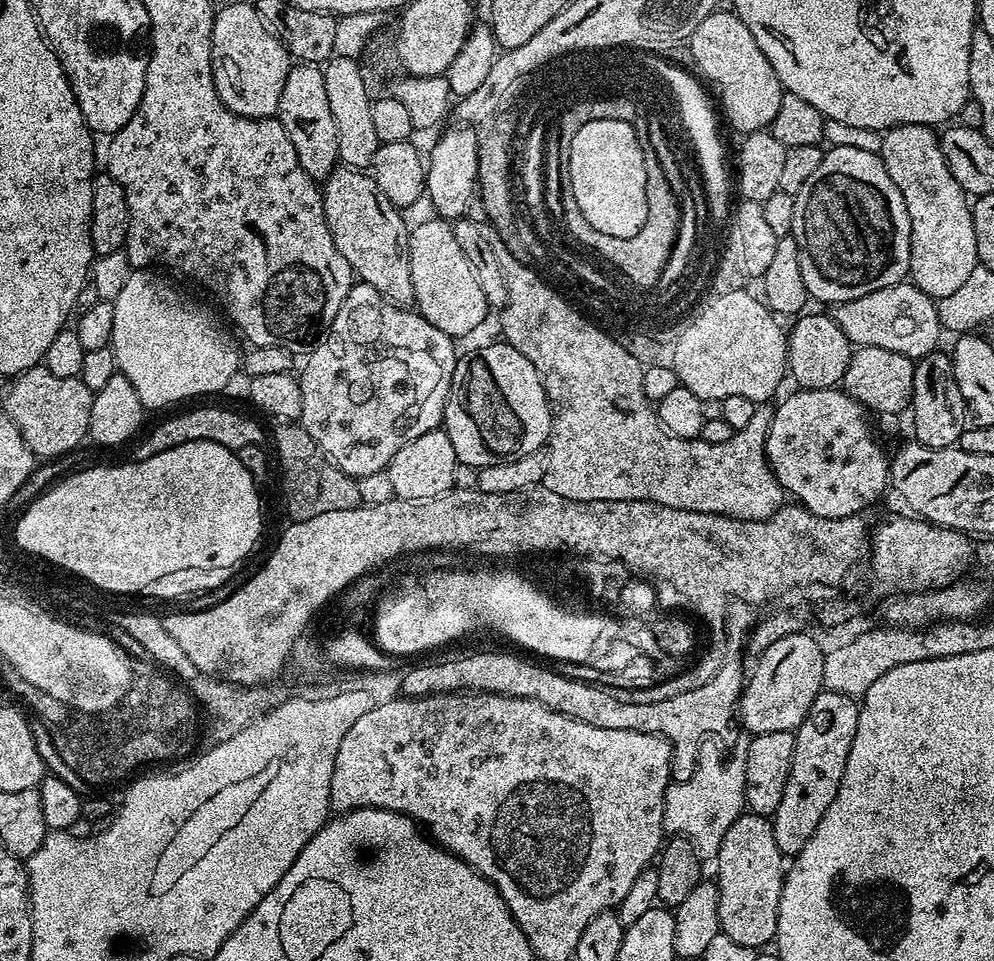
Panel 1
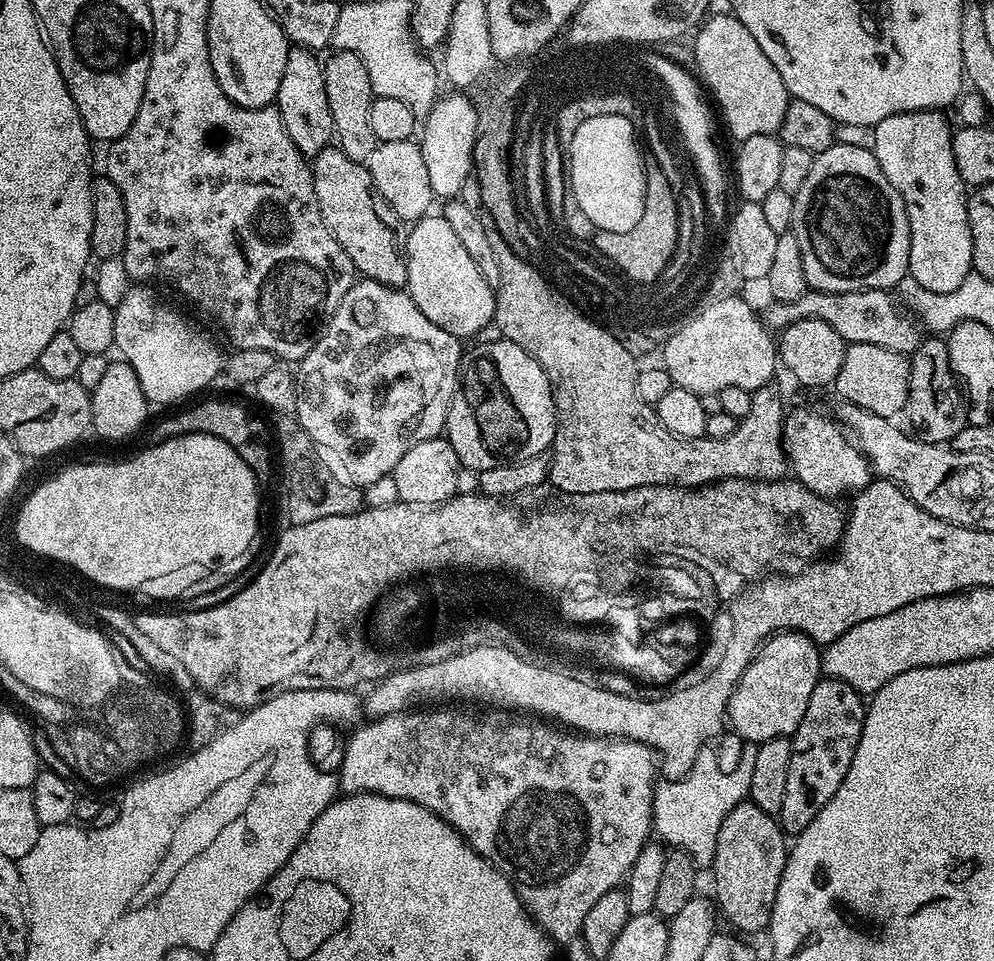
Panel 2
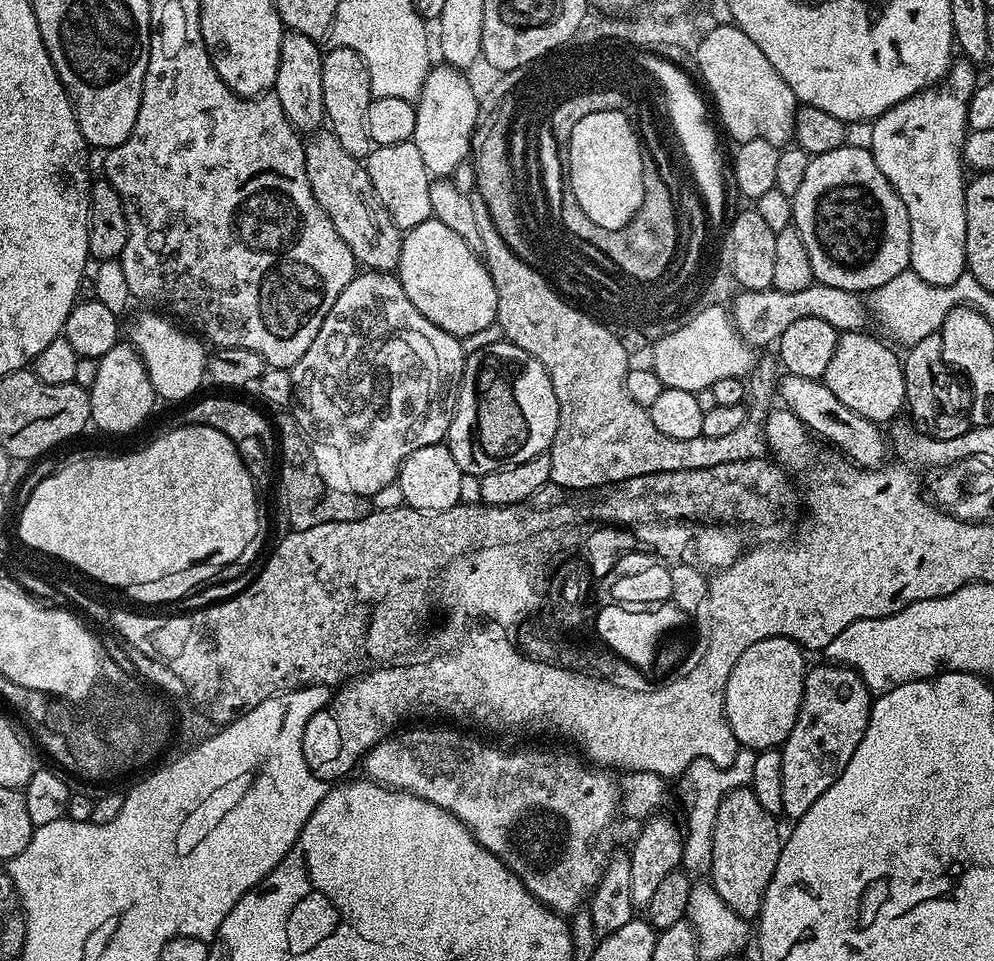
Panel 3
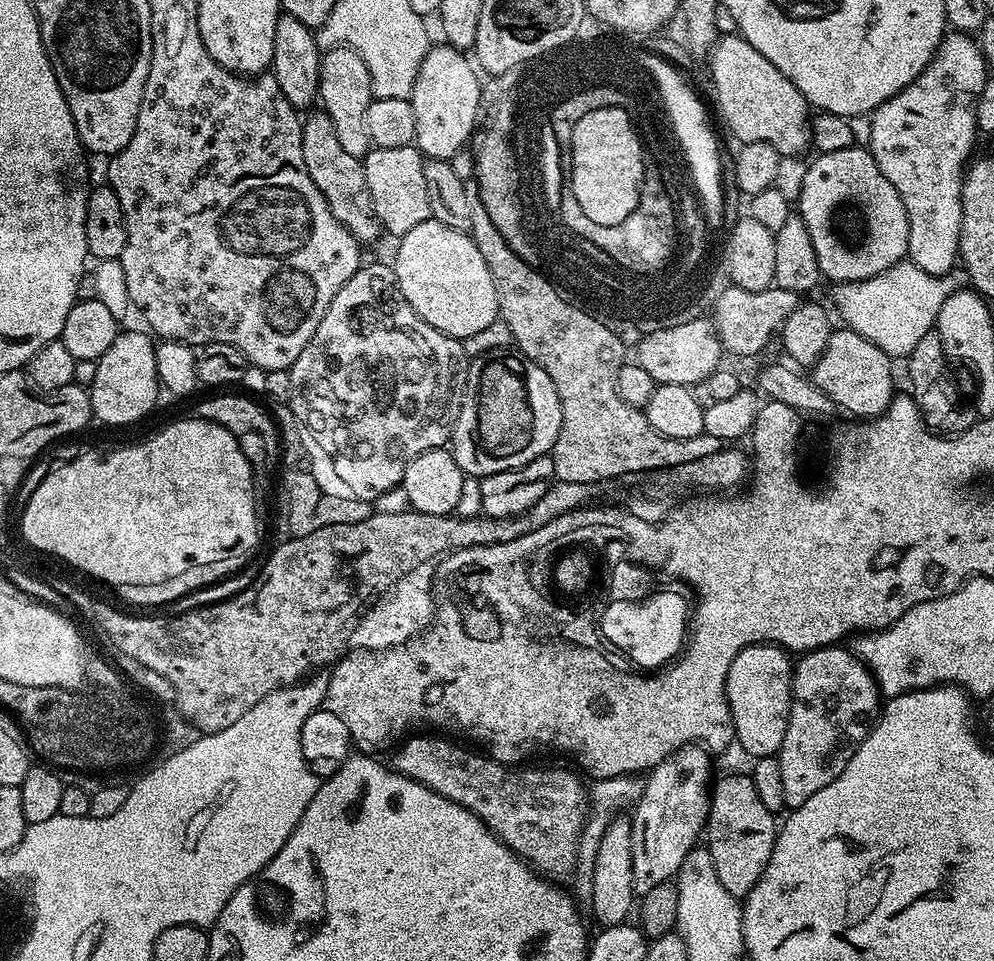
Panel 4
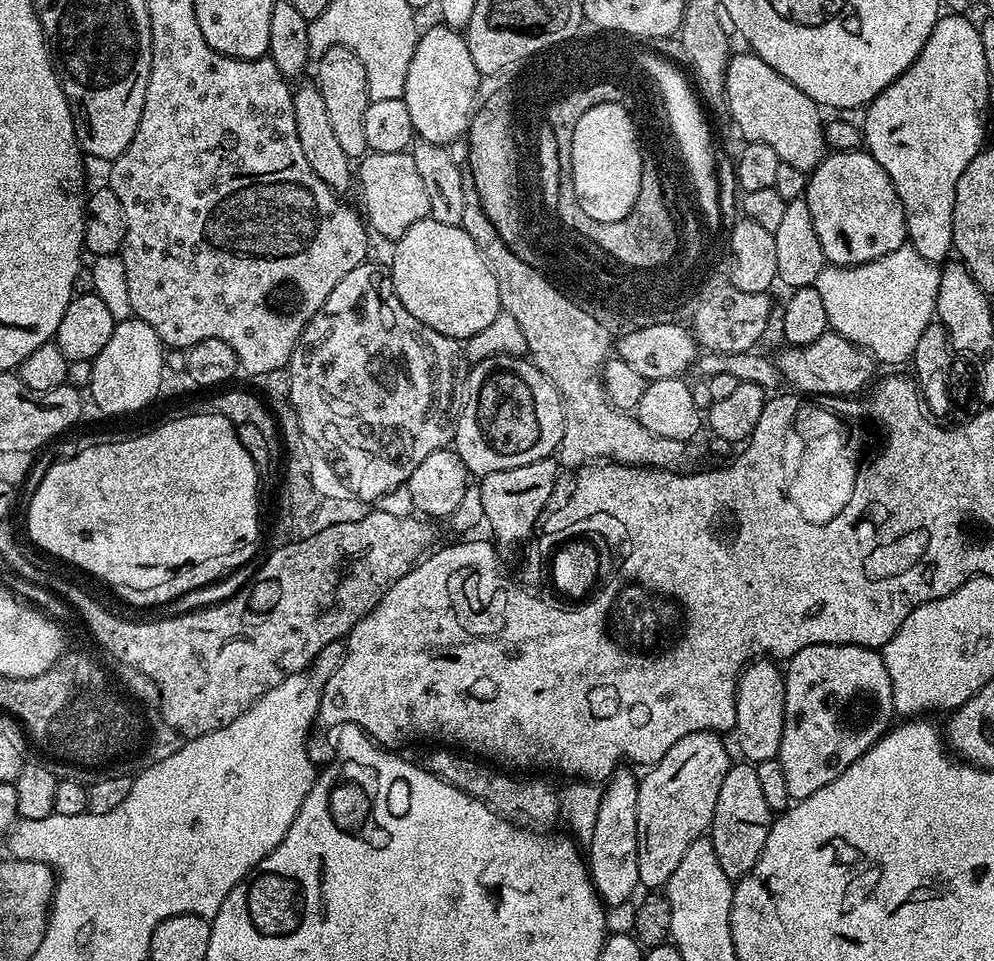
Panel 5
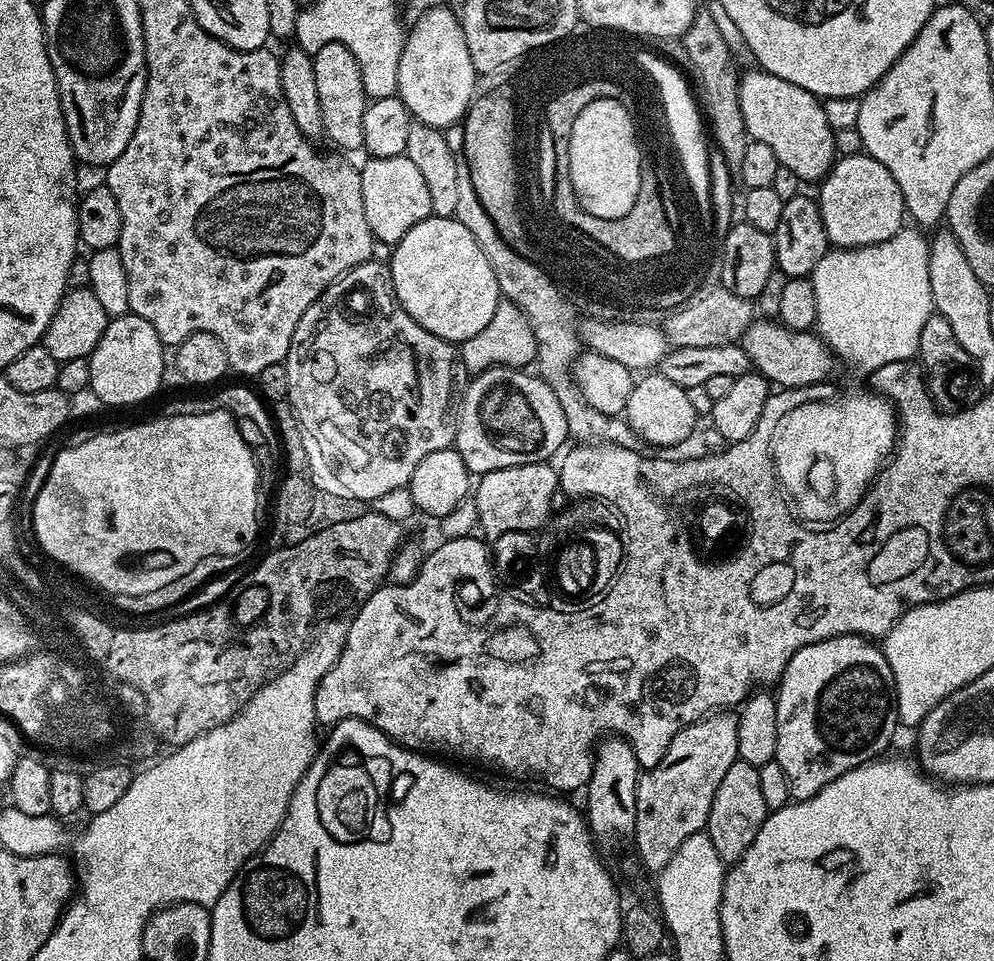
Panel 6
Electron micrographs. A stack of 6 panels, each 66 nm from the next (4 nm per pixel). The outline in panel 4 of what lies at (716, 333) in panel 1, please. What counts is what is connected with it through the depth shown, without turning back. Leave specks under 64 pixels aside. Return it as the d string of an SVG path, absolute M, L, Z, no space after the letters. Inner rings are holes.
M711 319L675 324L670 329L655 331L641 348L641 359L644 361L646 374L654 378L657 384L687 384L707 381L708 375L721 367L722 349L712 327Z

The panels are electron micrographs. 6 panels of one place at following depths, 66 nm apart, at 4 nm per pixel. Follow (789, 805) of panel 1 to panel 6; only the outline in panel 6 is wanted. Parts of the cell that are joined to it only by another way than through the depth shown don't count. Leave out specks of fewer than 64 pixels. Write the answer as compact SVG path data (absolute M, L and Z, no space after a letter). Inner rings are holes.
M862 636L826 638L822 642L802 646L802 650L790 658L774 695L778 714L778 750L775 760L782 770L786 770L793 801L814 798L818 790L842 778L842 774L869 760L883 757L889 751L888 743L898 729L896 683L890 662L886 662L883 647L879 643Z

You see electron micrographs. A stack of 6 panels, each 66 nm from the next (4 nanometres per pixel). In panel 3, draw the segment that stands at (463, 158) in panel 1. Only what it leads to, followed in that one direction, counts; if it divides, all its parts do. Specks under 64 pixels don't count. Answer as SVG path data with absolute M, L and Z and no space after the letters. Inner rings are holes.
M451 66L433 67L422 86L419 100L415 101L416 121L414 122L414 134L411 141L418 146L418 151L422 153L422 162L426 162L428 175L433 178L451 177L453 175L451 172L463 160L465 163L472 151L472 135L476 131L476 119L480 113L480 100L478 99L478 92L476 96L471 82L464 76L467 75L458 68Z

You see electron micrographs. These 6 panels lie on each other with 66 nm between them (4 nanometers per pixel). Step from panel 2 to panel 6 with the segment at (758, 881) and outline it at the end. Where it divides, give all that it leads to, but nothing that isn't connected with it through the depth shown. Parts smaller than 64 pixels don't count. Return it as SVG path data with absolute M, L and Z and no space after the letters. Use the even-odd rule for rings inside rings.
M739 758L726 770L726 774L714 794L714 806L710 806L710 818L706 833L714 844L716 856L725 865L731 866L750 850L754 838L758 838L758 830L762 830L762 822L768 817L769 808L762 799L762 790L758 783L758 768L750 766L750 762Z

